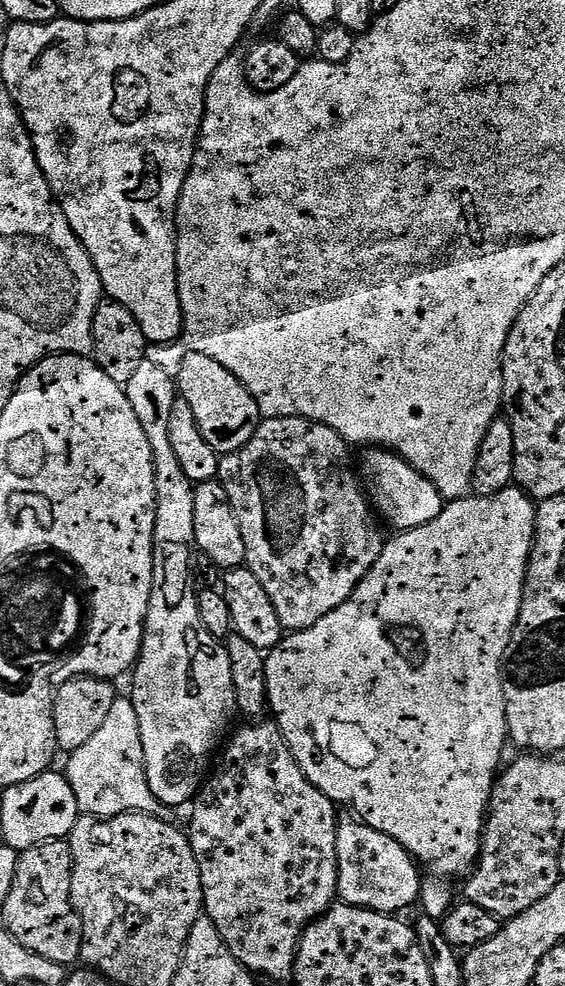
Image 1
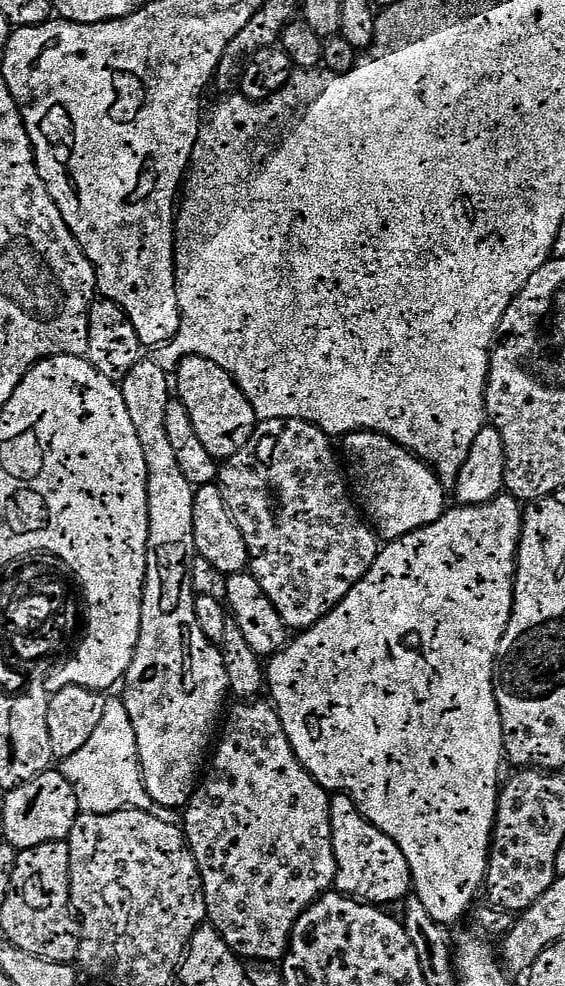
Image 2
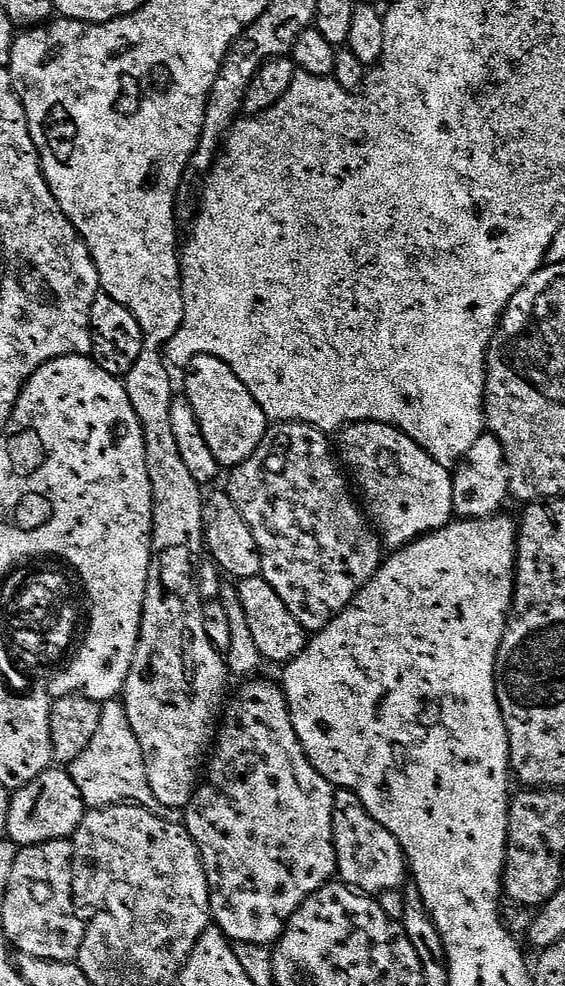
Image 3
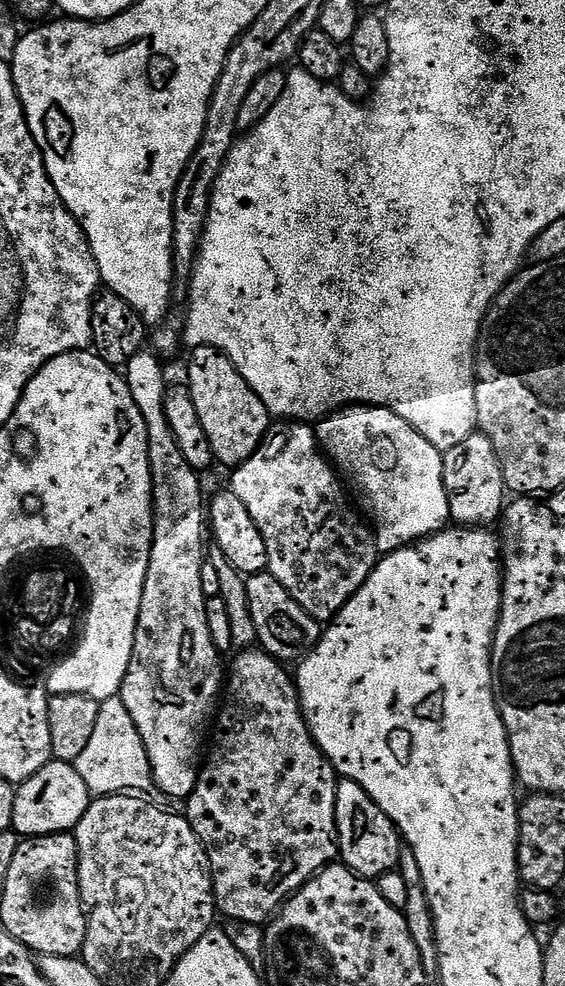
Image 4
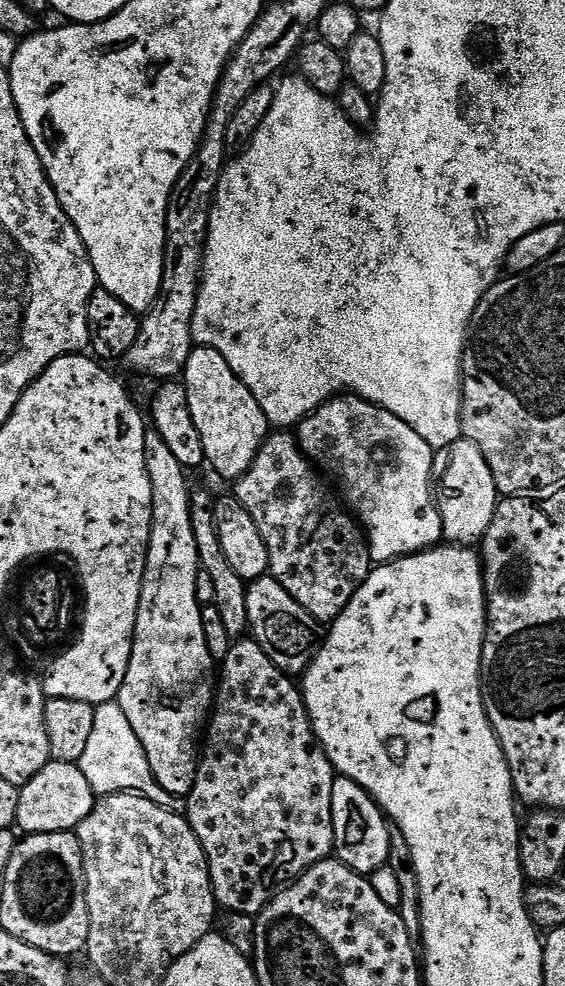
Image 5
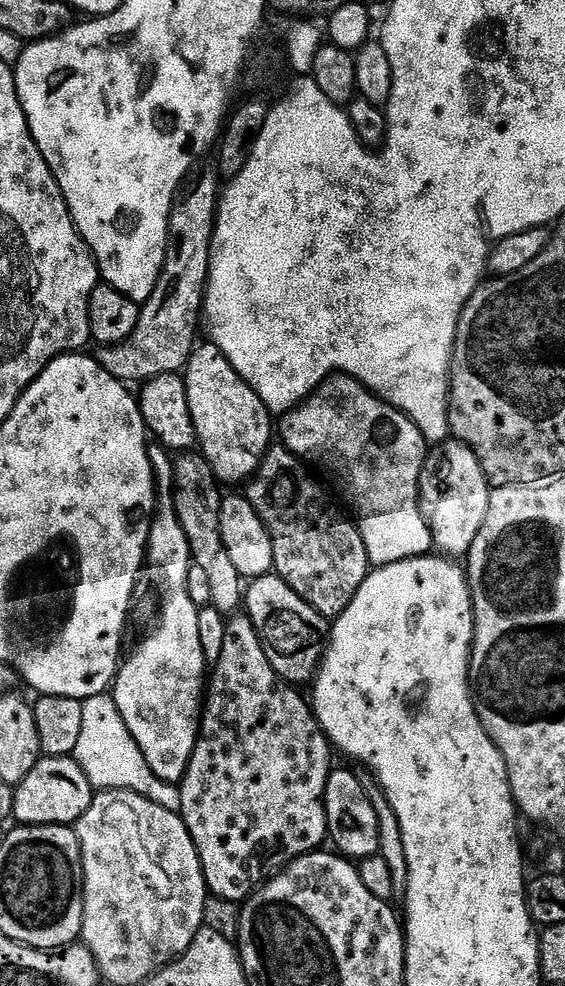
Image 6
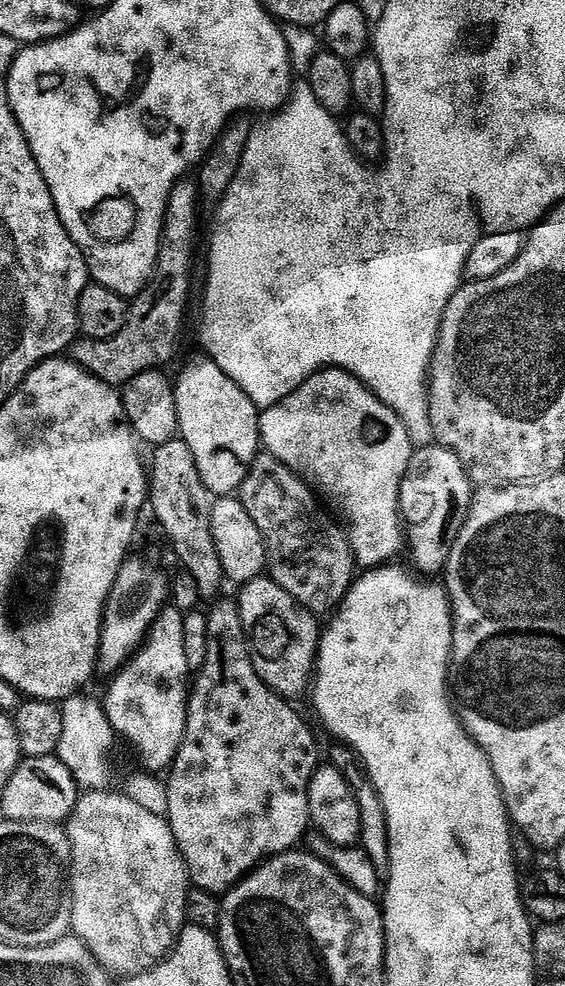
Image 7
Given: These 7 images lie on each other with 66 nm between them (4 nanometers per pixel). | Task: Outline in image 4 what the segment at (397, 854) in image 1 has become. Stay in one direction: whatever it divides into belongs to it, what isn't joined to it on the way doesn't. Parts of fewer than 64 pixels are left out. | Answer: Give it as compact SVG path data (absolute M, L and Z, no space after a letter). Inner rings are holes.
M341 779L336 785L336 843L338 845L338 856L345 865L351 867L358 876L365 878L377 878L383 872L388 872L395 862L396 844L392 839L397 839L398 833L388 820L388 815L368 797L352 780Z

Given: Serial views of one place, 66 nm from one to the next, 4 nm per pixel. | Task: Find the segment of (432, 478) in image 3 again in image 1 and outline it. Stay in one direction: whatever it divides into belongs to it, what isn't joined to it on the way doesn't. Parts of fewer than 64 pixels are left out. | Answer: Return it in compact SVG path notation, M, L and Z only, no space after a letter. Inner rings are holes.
M379 446L365 447L363 452L360 468L358 464L358 475L369 501L381 517L384 515L396 530L421 528L438 518L438 514L444 509L445 499L409 460L404 460L397 452Z

